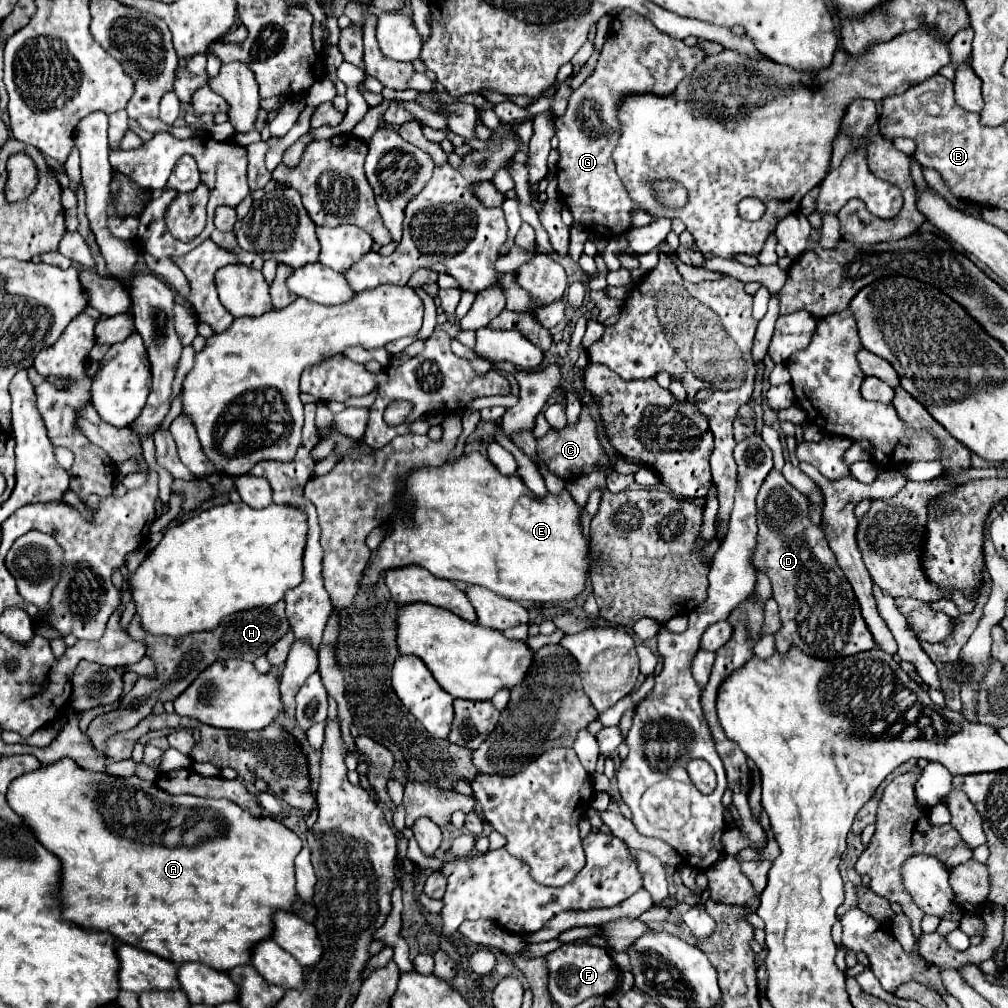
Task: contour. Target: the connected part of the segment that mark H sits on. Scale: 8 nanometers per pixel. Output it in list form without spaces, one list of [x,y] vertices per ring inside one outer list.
[[[283,600],[273,604],[273,606],[261,606],[261,608],[251,608],[245,612],[237,612],[233,616],[227,616],[219,622],[217,628],[213,630],[205,630],[205,632],[193,632],[189,636],[183,638],[171,638],[171,636],[153,636],[149,632],[145,632],[141,628],[141,620],[135,614],[133,620],[129,622],[127,632],[135,638],[135,640],[143,640],[147,644],[147,656],[151,656],[157,664],[157,672],[159,676],[155,680],[147,680],[147,678],[139,678],[137,684],[133,686],[133,690],[121,700],[121,708],[119,710],[111,710],[105,712],[101,716],[97,716],[89,728],[87,728],[87,736],[93,740],[95,748],[99,752],[103,752],[103,744],[107,742],[107,736],[127,730],[127,726],[137,726],[141,722],[141,718],[149,716],[153,712],[155,702],[167,702],[167,700],[175,700],[207,666],[211,666],[215,660],[227,660],[227,658],[239,658],[239,660],[247,660],[253,662],[255,658],[267,654],[267,650],[289,630],[289,622],[285,616],[285,604]]]

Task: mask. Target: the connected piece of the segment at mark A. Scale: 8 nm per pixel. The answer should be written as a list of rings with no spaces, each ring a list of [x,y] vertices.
[[[63,758],[63,760],[55,762],[55,764],[41,766],[41,768],[35,770],[35,772],[27,772],[27,774],[15,778],[15,780],[11,782],[9,792],[7,792],[7,802],[11,804],[11,808],[13,808],[19,816],[23,816],[25,824],[35,832],[35,836],[39,836],[39,842],[41,842],[47,850],[51,850],[53,854],[57,854],[59,860],[61,860],[61,864],[63,864],[63,878],[61,878],[61,892],[59,892],[59,894],[61,894],[61,902],[63,902],[63,918],[65,918],[65,920],[69,920],[69,922],[73,922],[73,924],[77,924],[77,926],[81,926],[81,928],[85,928],[85,930],[111,932],[119,942],[131,944],[131,946],[137,946],[137,948],[143,948],[143,950],[147,950],[147,952],[155,952],[157,956],[163,956],[165,960],[171,960],[173,964],[201,962],[201,964],[211,966],[211,968],[215,968],[215,970],[219,970],[219,972],[229,972],[229,970],[235,968],[235,966],[249,964],[249,962],[251,962],[251,952],[253,952],[255,944],[257,944],[257,942],[263,942],[263,940],[267,940],[267,938],[271,938],[271,932],[273,932],[273,914],[279,912],[279,910],[283,910],[283,912],[293,912],[293,904],[295,904],[295,900],[297,900],[297,890],[295,890],[295,856],[301,852],[301,838],[299,838],[295,832],[291,832],[287,826],[283,826],[279,820],[273,820],[273,818],[269,818],[269,816],[259,816],[259,818],[255,818],[255,816],[251,816],[251,812],[243,810],[241,806],[237,806],[237,804],[231,802],[231,800],[207,800],[207,798],[195,798],[195,796],[171,796],[171,794],[167,794],[167,792],[155,788],[153,782],[139,780],[137,776],[131,776],[131,778],[123,780],[123,778],[107,776],[105,772],[87,772],[87,770],[79,768],[73,760]]]

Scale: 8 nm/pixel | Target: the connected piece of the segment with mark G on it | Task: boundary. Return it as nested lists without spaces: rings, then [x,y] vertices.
[[[623,10],[619,16],[613,20],[613,32],[609,40],[605,42],[601,56],[597,60],[597,66],[593,74],[569,96],[569,106],[567,112],[555,122],[555,136],[559,138],[559,192],[563,196],[563,202],[571,210],[573,218],[577,224],[583,224],[591,232],[607,232],[611,236],[619,236],[627,232],[631,226],[631,208],[637,204],[627,196],[627,190],[623,188],[623,182],[619,180],[615,172],[615,164],[611,160],[611,152],[615,148],[615,138],[619,138],[619,124],[615,120],[615,108],[617,102],[621,100],[623,94],[631,92],[651,92],[651,94],[671,94],[675,90],[675,84],[683,80],[683,76],[689,76],[695,68],[705,58],[703,50],[699,46],[687,46],[677,38],[671,38],[663,32],[659,32],[645,16],[639,16],[633,10]]]

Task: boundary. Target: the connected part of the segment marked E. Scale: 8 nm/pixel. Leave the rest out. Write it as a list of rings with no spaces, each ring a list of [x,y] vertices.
[[[471,452],[453,464],[443,464],[443,468],[411,472],[411,480],[405,484],[405,498],[409,500],[409,506],[405,508],[413,510],[413,516],[395,516],[389,522],[391,530],[371,562],[379,572],[383,568],[419,564],[435,578],[479,584],[517,602],[569,602],[585,590],[593,554],[581,528],[581,506],[573,500],[569,490],[561,490],[559,494],[549,492],[539,498],[525,488],[519,476],[503,476],[495,472],[495,466],[487,458],[479,452]]]

